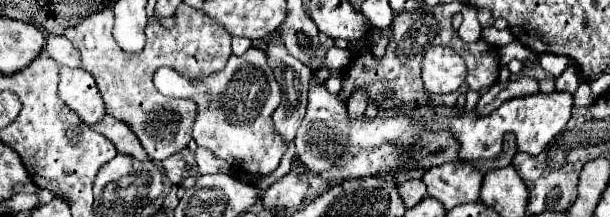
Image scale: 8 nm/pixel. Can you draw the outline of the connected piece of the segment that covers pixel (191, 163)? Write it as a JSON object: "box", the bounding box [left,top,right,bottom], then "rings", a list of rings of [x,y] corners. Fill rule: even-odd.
{"box":[163,149,197,185],"rings":[[[183,149],[175,155],[171,155],[169,159],[163,161],[163,171],[169,177],[169,181],[175,185],[179,185],[183,179],[187,179],[191,175],[197,175],[197,163],[195,163],[193,153],[189,149]]]}

